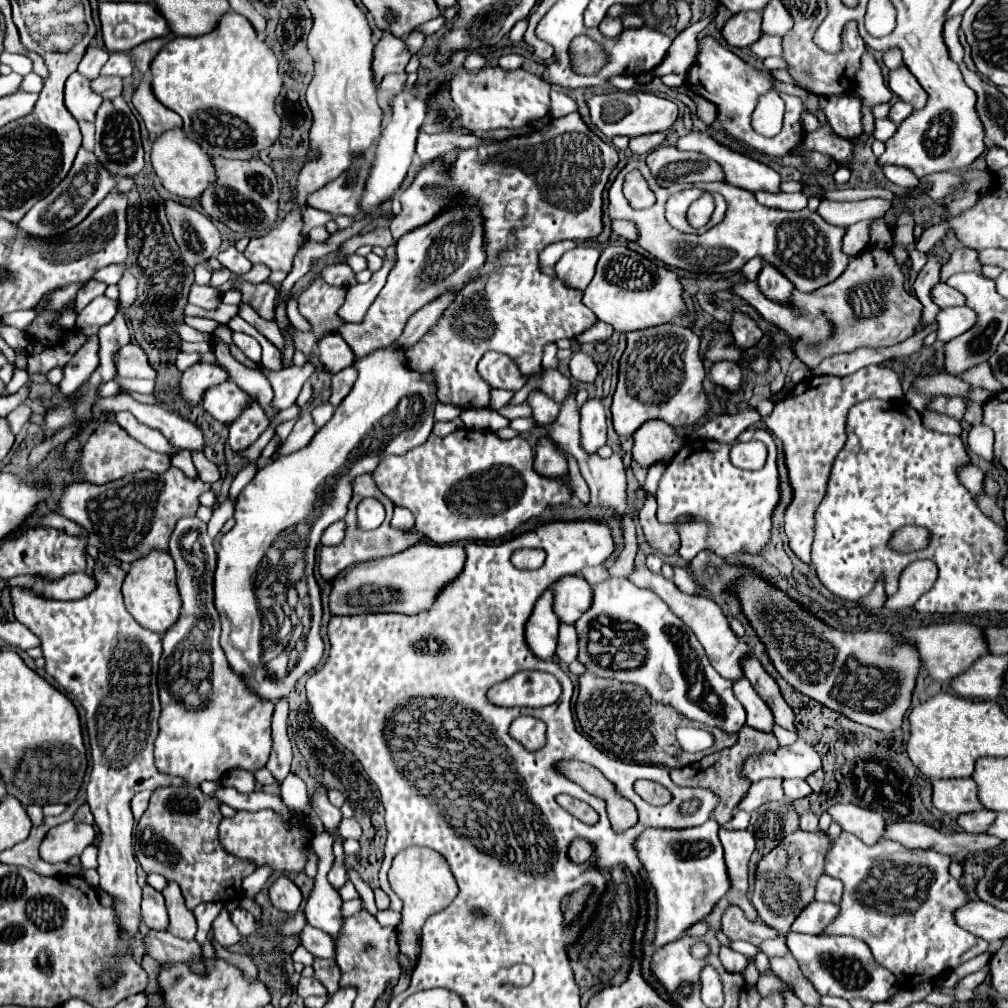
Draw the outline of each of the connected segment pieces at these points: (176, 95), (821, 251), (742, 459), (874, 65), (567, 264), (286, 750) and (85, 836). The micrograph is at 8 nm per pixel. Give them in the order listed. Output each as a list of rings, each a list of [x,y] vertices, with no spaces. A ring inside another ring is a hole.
[[[236,12],[224,14],[218,28],[212,30],[210,34],[198,38],[180,38],[180,36],[172,38],[152,62],[154,96],[166,108],[182,116],[184,134],[196,144],[200,144],[200,148],[210,156],[250,160],[258,156],[262,150],[270,148],[282,132],[282,118],[274,110],[276,96],[280,94],[282,84],[284,82],[278,72],[278,58],[274,56],[272,48],[264,40],[260,40],[254,26]]]
[[[630,160],[616,176],[612,188],[608,190],[608,198],[610,198],[608,214],[612,220],[620,218],[620,220],[634,222],[638,230],[638,244],[654,258],[662,260],[666,266],[682,268],[690,272],[726,272],[726,270],[736,272],[750,258],[760,254],[764,262],[772,262],[772,266],[776,266],[800,292],[812,292],[812,290],[818,290],[820,286],[826,286],[828,282],[834,282],[848,266],[850,256],[842,252],[844,228],[824,222],[820,214],[810,212],[808,208],[796,210],[796,212],[768,208],[758,204],[752,192],[740,190],[736,186],[728,186],[724,182],[712,182],[710,186],[712,186],[712,192],[720,192],[728,204],[724,220],[704,234],[678,234],[680,230],[672,228],[664,218],[664,204],[668,196],[678,192],[682,186],[662,188],[650,176],[648,166],[644,166],[644,160]],[[636,168],[642,172],[650,190],[656,196],[656,204],[650,210],[630,208],[628,200],[622,194],[626,172]]]
[[[882,364],[866,366],[850,376],[810,376],[808,380],[796,384],[796,388],[778,404],[774,404],[772,414],[760,416],[758,410],[750,408],[740,414],[716,414],[706,424],[696,428],[690,438],[708,438],[716,442],[728,442],[732,446],[732,464],[746,470],[758,470],[765,464],[765,445],[761,442],[735,442],[736,436],[751,427],[754,423],[764,422],[770,432],[774,432],[782,444],[786,454],[786,466],[790,474],[790,482],[794,488],[794,500],[786,510],[786,536],[790,542],[790,550],[812,568],[812,540],[814,540],[814,512],[822,498],[826,496],[826,484],[830,476],[830,464],[836,454],[844,448],[846,442],[846,416],[848,410],[862,400],[880,398],[894,400],[902,398],[902,386],[898,374],[892,368]]]
[[[866,52],[860,64],[860,70],[856,74],[856,86],[854,90],[862,96],[862,114],[864,114],[864,132],[872,132],[874,130],[874,116],[870,112],[870,106],[880,104],[880,102],[890,102],[892,92],[886,86],[884,74],[882,74],[882,66],[880,62]]]
[[[576,246],[562,254],[562,258],[554,264],[556,276],[572,288],[584,290],[588,282],[592,280],[596,262],[598,262],[600,252],[592,246]]]
[[[286,699],[278,700],[275,704],[272,718],[272,754],[266,762],[266,768],[272,772],[278,784],[288,776],[292,762],[292,744],[288,738],[287,718],[289,705]]]
[[[64,822],[48,830],[48,834],[42,840],[40,856],[54,864],[54,862],[68,862],[72,856],[80,856],[84,848],[92,844],[92,838],[96,838],[94,826],[86,822]]]

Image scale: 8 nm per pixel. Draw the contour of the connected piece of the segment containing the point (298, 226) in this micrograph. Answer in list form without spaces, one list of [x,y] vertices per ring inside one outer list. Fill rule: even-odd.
[[[292,210],[290,214],[286,214],[284,222],[272,228],[272,232],[260,238],[252,238],[244,250],[244,256],[252,264],[264,264],[270,270],[290,272],[292,260],[302,242],[300,230],[302,230],[302,218],[296,210]]]

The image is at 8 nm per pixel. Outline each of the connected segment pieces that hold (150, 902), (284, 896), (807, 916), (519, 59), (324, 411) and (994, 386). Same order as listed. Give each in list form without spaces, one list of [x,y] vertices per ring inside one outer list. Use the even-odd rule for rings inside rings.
[[[152,886],[142,888],[142,918],[148,928],[154,930],[166,930],[168,928],[168,914],[164,906],[164,896],[162,892],[154,890]]]
[[[278,876],[274,880],[274,884],[268,890],[270,894],[270,902],[276,910],[286,912],[286,914],[296,914],[296,910],[300,908],[302,902],[302,894],[298,890],[298,886],[286,878],[286,876]]]
[[[812,902],[812,906],[806,906],[802,910],[802,914],[796,918],[796,922],[792,924],[792,932],[804,932],[804,934],[822,934],[838,916],[840,906],[838,904],[828,904],[828,902],[820,902],[822,912],[816,912],[816,902]]]
[[[506,54],[506,56],[502,56],[500,58],[500,62],[498,62],[498,66],[504,66],[504,68],[510,68],[510,70],[514,70],[514,68],[520,68],[522,64],[524,64],[524,56],[520,56],[520,54]]]
[[[324,402],[324,404],[320,404],[320,406],[316,406],[314,410],[312,410],[312,418],[314,418],[314,422],[316,422],[316,426],[324,426],[330,418],[332,418],[332,414],[334,414],[334,406],[330,404],[330,402]]]
[[[988,362],[976,364],[970,370],[964,370],[960,374],[960,378],[970,386],[980,386],[980,388],[986,388],[986,390],[992,390],[992,392],[996,392],[996,390],[1000,392],[1002,390],[1000,382],[996,382],[996,378],[992,376],[992,370],[990,370]]]

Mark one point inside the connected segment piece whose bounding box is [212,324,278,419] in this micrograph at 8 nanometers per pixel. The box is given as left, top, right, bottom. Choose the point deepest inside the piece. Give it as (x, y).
(250, 379)

